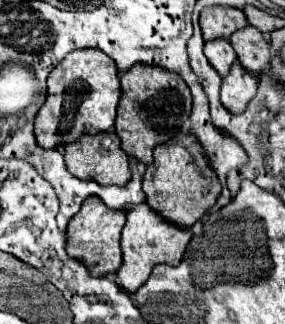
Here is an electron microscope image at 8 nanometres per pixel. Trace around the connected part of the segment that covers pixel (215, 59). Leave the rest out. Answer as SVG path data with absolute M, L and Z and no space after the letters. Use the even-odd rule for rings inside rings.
M208 40L204 46L204 54L220 76L226 76L230 66L236 62L234 48L230 46L228 40Z

